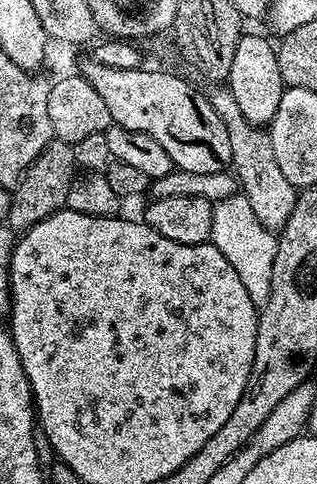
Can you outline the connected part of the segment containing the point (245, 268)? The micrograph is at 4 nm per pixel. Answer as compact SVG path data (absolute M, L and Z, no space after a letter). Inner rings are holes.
M244 193L213 204L209 238L213 246L219 249L219 253L223 253L227 261L231 261L231 269L239 273L239 281L243 281L251 301L258 309L264 307L269 296L271 265L275 265L277 235L268 231L259 221L259 217L255 217L255 209L251 209L251 201L247 201Z

